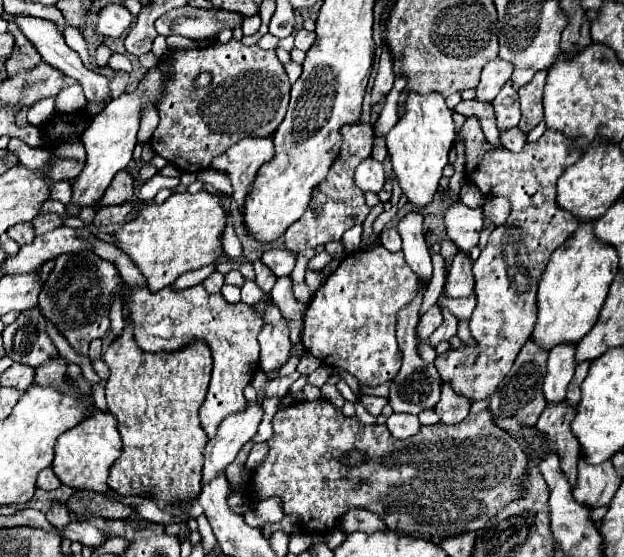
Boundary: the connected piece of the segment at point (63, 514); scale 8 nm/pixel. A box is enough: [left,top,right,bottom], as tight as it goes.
[47,500,69,528]

